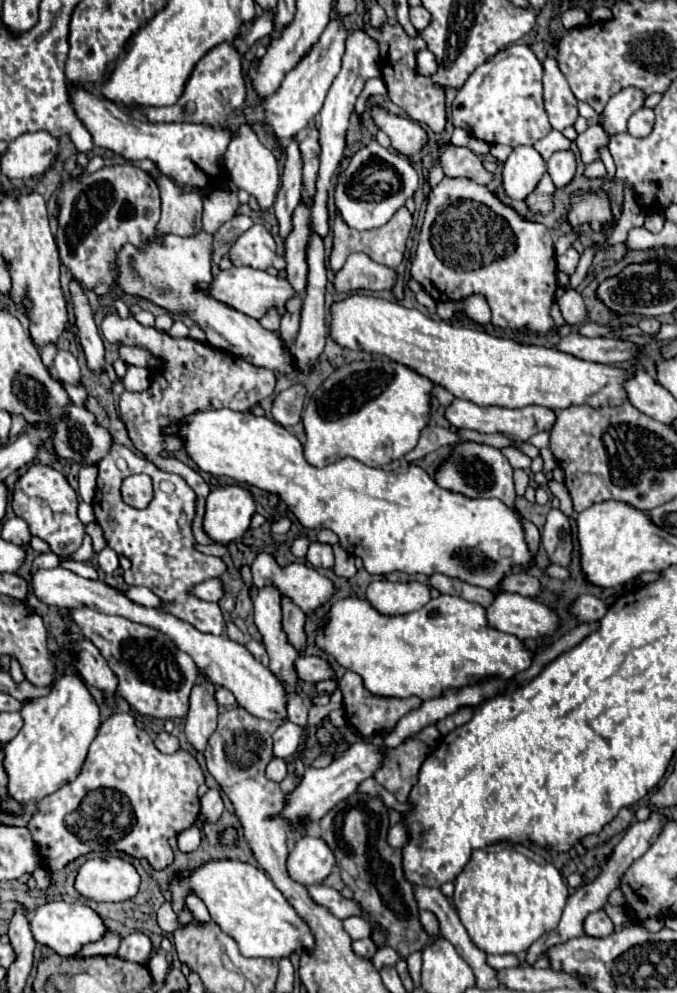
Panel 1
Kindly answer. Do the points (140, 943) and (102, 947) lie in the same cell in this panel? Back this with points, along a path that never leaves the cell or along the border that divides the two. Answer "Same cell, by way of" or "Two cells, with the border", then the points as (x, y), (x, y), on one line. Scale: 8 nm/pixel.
Two cells, with the border (117, 956), (117, 951), (119, 950), (120, 945), (120, 938)

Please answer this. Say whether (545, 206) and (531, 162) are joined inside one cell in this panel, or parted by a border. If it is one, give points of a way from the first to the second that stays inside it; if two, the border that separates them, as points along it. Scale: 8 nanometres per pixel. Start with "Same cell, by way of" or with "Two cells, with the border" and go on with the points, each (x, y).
Two cells, with the border (526, 200), (526, 198), (537, 188), (539, 181), (545, 176), (545, 173), (548, 172)

